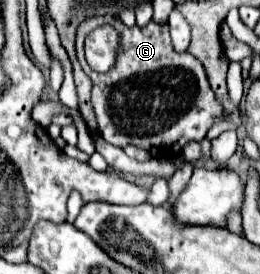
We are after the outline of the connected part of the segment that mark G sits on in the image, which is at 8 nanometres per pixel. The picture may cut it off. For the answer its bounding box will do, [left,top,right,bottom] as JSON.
[76,16,222,160]

